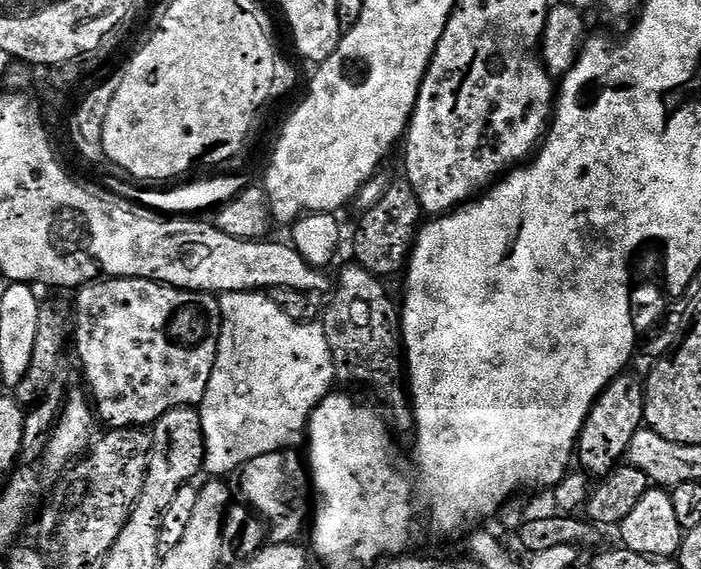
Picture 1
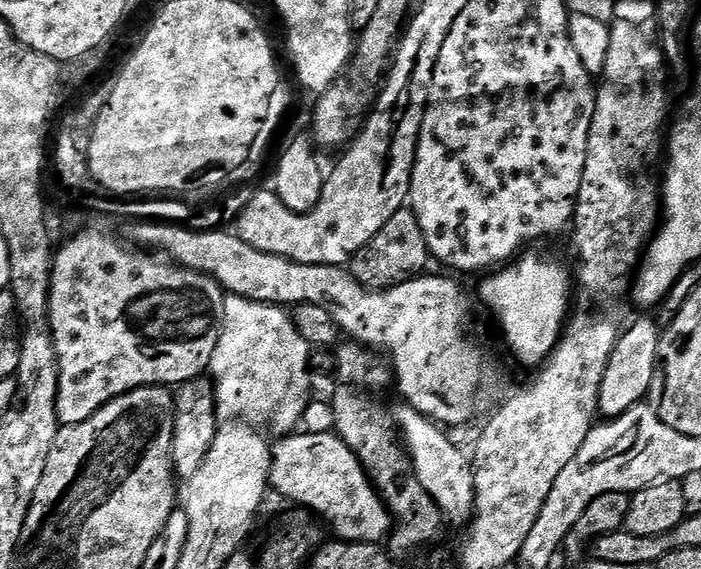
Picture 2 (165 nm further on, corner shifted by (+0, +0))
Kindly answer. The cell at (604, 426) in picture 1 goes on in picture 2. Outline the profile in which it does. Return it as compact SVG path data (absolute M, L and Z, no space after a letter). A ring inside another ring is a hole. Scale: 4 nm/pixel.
M636 320L628 329L616 337L614 354L606 364L606 374L602 374L602 387L598 390L597 413L604 418L615 418L626 414L636 404L649 399L652 383L657 378L656 359L662 335L661 325L652 320Z

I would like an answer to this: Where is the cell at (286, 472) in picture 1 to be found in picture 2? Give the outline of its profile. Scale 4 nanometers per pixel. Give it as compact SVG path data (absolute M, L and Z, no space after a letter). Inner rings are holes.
M300 430L277 440L280 441L272 444L272 465L268 475L273 493L293 500L293 505L307 508L313 517L327 525L337 541L349 544L387 541L392 530L392 515L354 450L350 450L335 431L314 434Z

